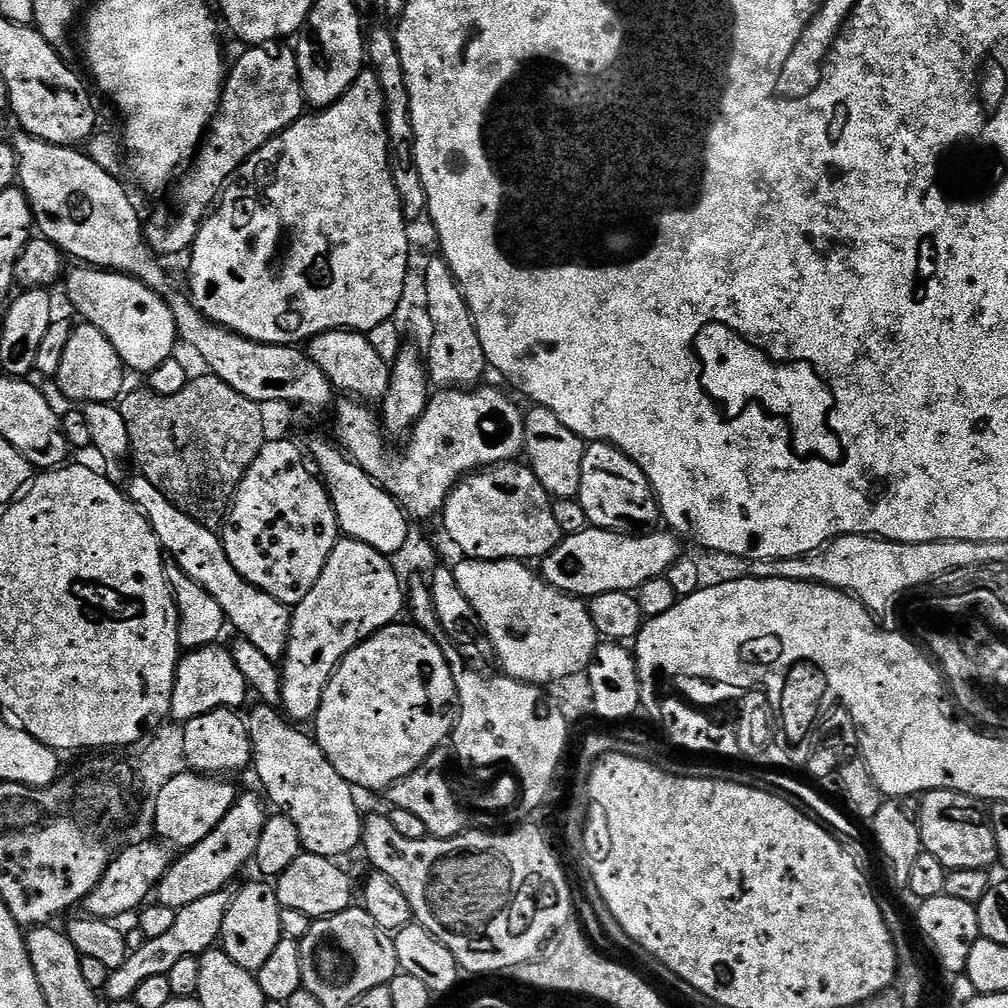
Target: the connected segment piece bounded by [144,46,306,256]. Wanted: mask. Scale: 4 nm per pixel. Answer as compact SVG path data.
M264 46L249 47L233 68L231 65L225 77L220 111L212 120L208 135L193 159L192 172L177 183L180 215L170 216L160 210L145 223L145 243L156 255L189 251L202 224L241 165L304 114L306 101L295 49L290 46L282 48L278 55L268 51Z

